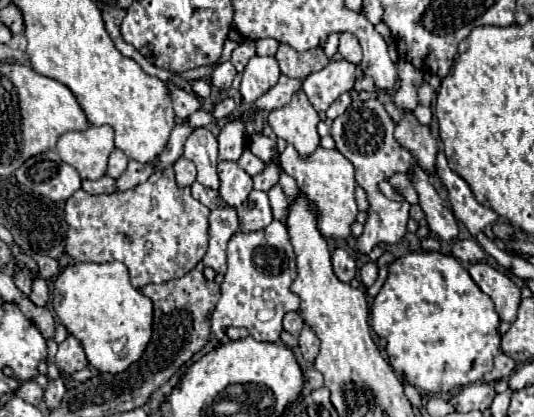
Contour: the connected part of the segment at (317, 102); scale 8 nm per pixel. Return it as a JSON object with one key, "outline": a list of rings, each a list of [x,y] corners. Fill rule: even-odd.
{"outline":[[[346,60],[330,62],[326,68],[312,72],[302,82],[302,90],[306,92],[316,112],[326,112],[328,106],[340,94],[352,90],[354,78],[356,78],[356,66],[352,62],[346,62]]]}

